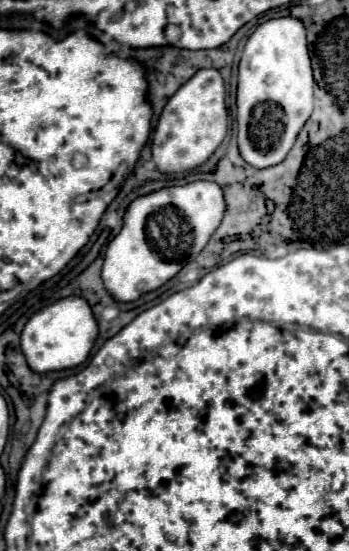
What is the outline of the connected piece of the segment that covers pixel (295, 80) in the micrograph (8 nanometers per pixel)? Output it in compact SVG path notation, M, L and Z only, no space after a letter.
M293 17L261 23L245 43L237 81L239 153L255 169L279 165L313 111L315 81L303 23Z

